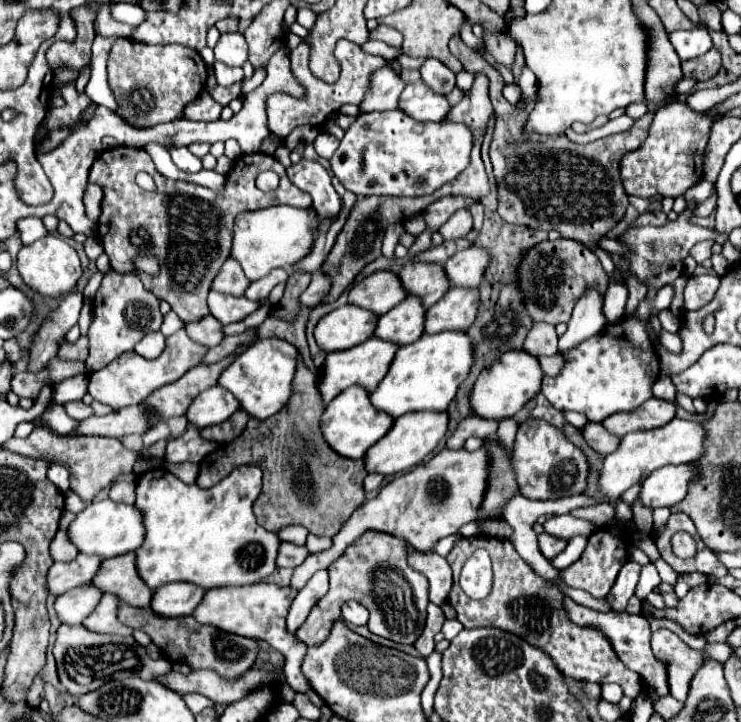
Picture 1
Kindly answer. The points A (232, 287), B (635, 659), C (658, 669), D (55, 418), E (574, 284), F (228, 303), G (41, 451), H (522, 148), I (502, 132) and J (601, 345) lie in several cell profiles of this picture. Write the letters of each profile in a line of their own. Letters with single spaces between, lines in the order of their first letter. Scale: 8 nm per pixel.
A
B C
D
E
F
G
H I
J

